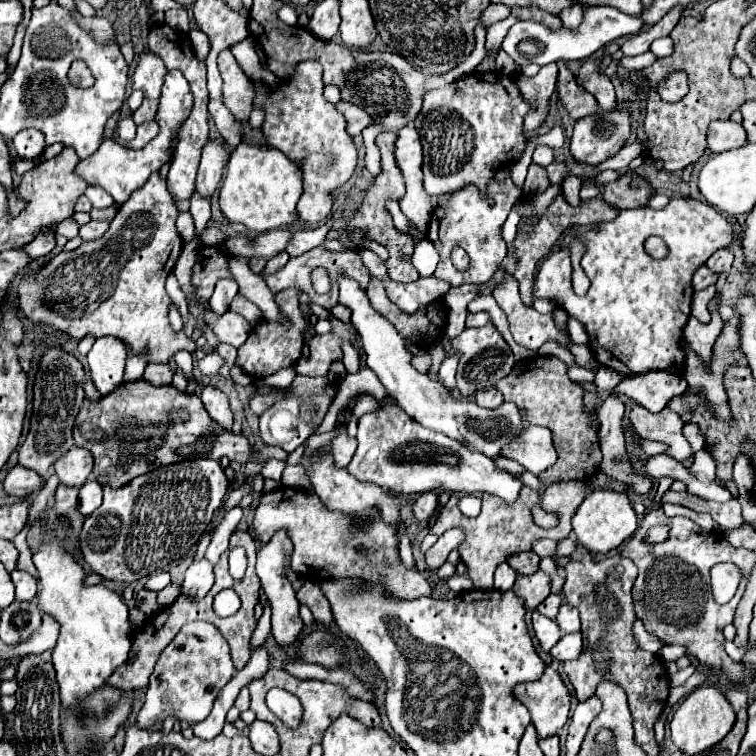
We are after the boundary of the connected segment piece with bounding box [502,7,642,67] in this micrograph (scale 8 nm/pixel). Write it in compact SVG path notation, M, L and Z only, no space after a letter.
M590 7L584 13L584 21L578 27L578 31L568 31L568 29L560 29L560 31L550 31L548 27L544 27L542 23L534 23L534 21L518 21L516 25L510 27L502 49L520 65L528 65L528 63L538 63L538 65L548 65L552 61L564 59L564 61L572 61L572 59L586 59L590 55L594 55L596 43L606 45L618 37L624 35L634 35L642 29L642 19L640 17L630 17L624 15L622 11L614 9L614 7Z

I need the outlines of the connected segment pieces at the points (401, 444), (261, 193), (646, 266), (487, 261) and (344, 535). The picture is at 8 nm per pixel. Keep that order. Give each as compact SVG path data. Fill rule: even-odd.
M398 405L382 407L378 413L368 413L358 419L358 449L348 465L348 473L354 475L358 481L376 483L384 489L398 493L398 495L420 495L428 491L446 491L446 493L462 493L462 495L484 495L490 493L494 497L500 497L504 503L514 503L520 495L522 481L512 475L506 469L500 469L490 457L484 457L478 451L472 451L464 445L458 445L458 441L430 431L422 425L418 425L412 417L408 417Z
M240 143L232 151L230 161L226 165L226 177L224 177L222 187L220 187L220 209L230 223L242 223L250 231L262 233L262 231L270 231L270 229L290 225L296 219L296 203L298 203L302 191L304 191L302 171L282 151Z
M678 197L670 199L670 203L660 209L630 209L622 211L614 221L598 225L596 229L582 235L586 241L586 253L582 257L582 269L590 279L590 289L584 297L578 297L572 289L572 263L570 263L570 251L568 247L550 253L542 261L542 273L540 267L536 271L534 281L534 297L546 297L556 301L560 307L568 311L568 315L582 321L582 325L588 331L590 337L590 349L594 357L598 357L600 365L606 365L610 369L616 369L622 375L640 375L648 371L668 371L668 373L682 373L684 369L684 353L680 349L680 337L682 329L690 315L690 303L692 303L692 275L696 267L704 265L710 255L714 255L718 249L724 249L732 243L734 233L730 223L722 213L718 213L712 205L706 205L702 201L690 199L690 197ZM650 235L658 235L668 245L668 257L662 261L654 261L644 251L644 241Z
M510 177L502 183L496 183L494 179L490 179L488 197L494 201L494 207L490 207L486 201L480 199L476 185L466 185L464 189L452 195L446 207L436 207L432 213L432 219L428 225L428 239L434 243L440 255L440 263L434 277L449 282L452 287L458 287L464 283L486 283L488 279L492 279L492 275L498 271L498 265L506 257L506 243L502 239L500 227L504 225L514 199L520 197L520 189L514 187ZM454 245L460 245L470 255L470 269L466 273L458 271L450 261L450 249Z
M280 487L262 495L260 505L255 511L252 533L258 545L263 546L278 529L286 529L286 533L290 533L290 541L294 547L290 555L290 567L304 579L361 577L383 584L386 589L398 593L398 597L404 599L432 595L428 581L418 571L408 571L402 565L396 553L394 529L378 519L370 521L370 525L366 525L366 529L360 529L358 533L358 529L352 527L350 517L326 509L316 493ZM357 547L363 547L363 555L358 553Z

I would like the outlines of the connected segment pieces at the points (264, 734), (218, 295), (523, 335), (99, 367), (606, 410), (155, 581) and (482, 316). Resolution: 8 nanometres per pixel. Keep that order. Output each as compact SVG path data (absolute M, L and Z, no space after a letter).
M256 719L252 725L248 725L250 729L250 741L252 741L252 749L260 755L276 755L280 749L280 741L278 741L278 733L274 729L272 723L260 721Z
M222 279L218 281L218 285L214 287L214 295L210 297L210 307L222 315L228 311L228 305L232 301L232 297L238 293L238 285L234 279Z
M506 277L492 295L496 303L500 303L500 309L506 313L516 343L530 349L540 349L540 345L546 341L558 341L566 349L572 343L570 335L556 327L552 313L544 315L538 313L534 307L522 303L518 281L514 281L514 277Z
M100 337L94 341L88 353L88 365L94 387L102 395L110 393L122 383L126 355L128 355L126 345L116 337Z
M616 393L610 395L598 411L598 417L602 423L600 449L604 455L600 469L606 471L612 479L626 483L634 493L646 495L652 489L652 479L638 473L632 467L630 459L626 457L626 437L624 437L624 427L622 427L624 411L626 411L624 403L620 401Z
M160 571L160 573L150 575L148 583L146 583L146 589L160 591L160 589L164 589L168 583L170 583L170 573L166 573L166 571Z
M481 311L478 313L468 313L468 317L466 317L466 327L482 327L488 321L490 317L487 312Z

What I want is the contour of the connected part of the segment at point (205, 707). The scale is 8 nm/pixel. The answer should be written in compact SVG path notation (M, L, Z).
M206 621L186 623L172 643L162 651L154 667L150 685L146 689L146 701L136 719L138 727L150 729L156 723L162 723L172 715L170 707L174 707L176 721L188 721L190 725L202 721L212 711L216 695L232 679L234 671L236 667L222 633Z

